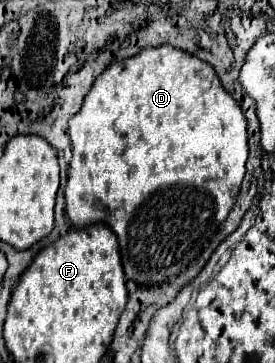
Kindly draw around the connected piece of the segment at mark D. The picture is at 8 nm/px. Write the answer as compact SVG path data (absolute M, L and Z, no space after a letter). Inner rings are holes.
M157 46L157 48L143 48L137 56L133 56L133 58L127 58L127 60L123 60L123 62L115 62L115 64L111 64L111 66L107 66L105 68L105 72L95 80L95 84L91 86L91 90L89 90L89 94L83 98L83 106L81 106L81 110L69 120L69 136L71 136L71 144L73 144L73 158L71 158L71 162L69 162L69 180L67 180L67 186L65 186L65 200L67 200L67 216L69 216L69 220L71 220L71 224L75 226L75 228L83 228L83 226L89 226L89 224L93 224L93 222L105 222L105 224L109 224L111 228L113 228L113 232L117 234L117 238L119 238L119 248L121 248L121 262L123 262L123 270L125 270L125 276L127 276L127 280L133 280L133 282L137 282L137 284L159 284L159 282L163 282L163 280L167 280L167 278L173 278L173 276L177 276L181 270L185 270L187 268L187 264L189 262L193 262L195 258L197 258L197 254L203 250L203 246L209 242L209 238L217 232L217 228L223 224L223 220L227 218L227 214L229 214L229 210L233 208L233 204L235 204L235 198L237 198L237 194L239 194L239 188L241 188L241 180L243 180L243 176L245 176L245 162L247 162L247 154L249 154L249 148L247 148L247 120L245 120L245 116L243 116L243 112L241 112L241 108L239 108L239 104L225 92L225 88L221 86L221 82L219 82L219 78L217 78L217 74L215 74L215 70L207 64L207 62L203 62L203 60L199 60L199 58L195 58L193 54L187 54L187 52L183 52L183 50L179 50L179 48L173 48L173 46ZM115 210L119 210L119 216L123 216L123 218L113 218L113 212Z

